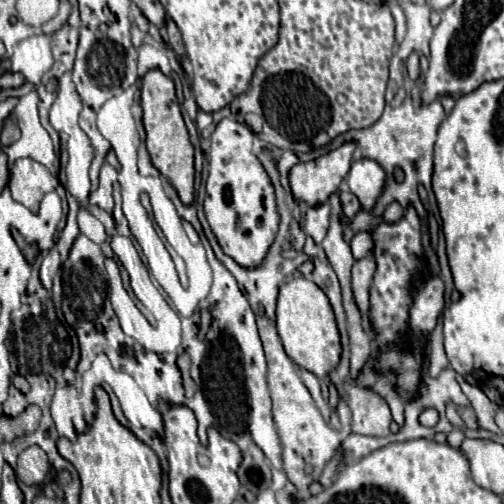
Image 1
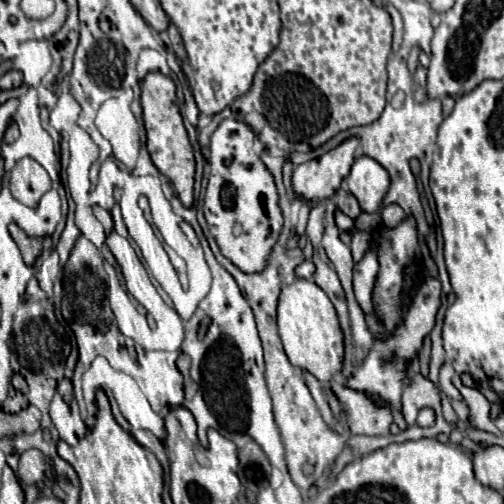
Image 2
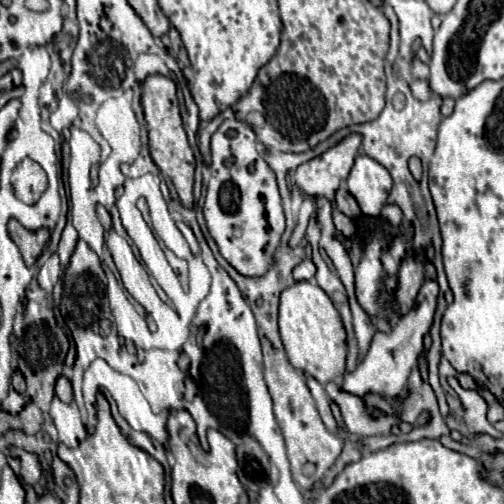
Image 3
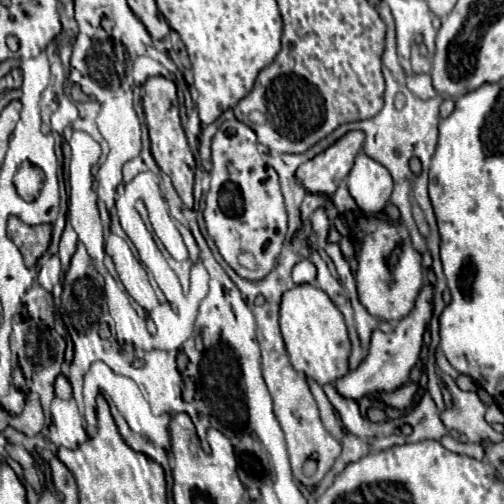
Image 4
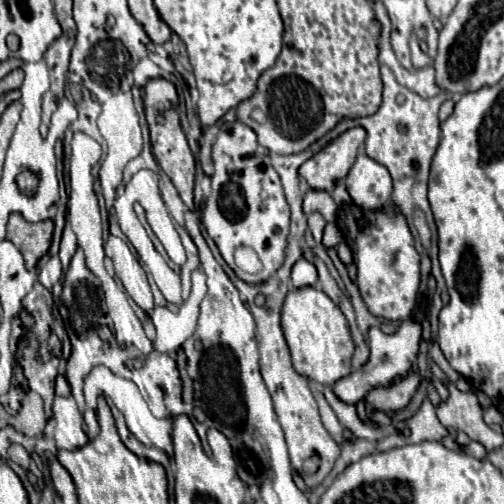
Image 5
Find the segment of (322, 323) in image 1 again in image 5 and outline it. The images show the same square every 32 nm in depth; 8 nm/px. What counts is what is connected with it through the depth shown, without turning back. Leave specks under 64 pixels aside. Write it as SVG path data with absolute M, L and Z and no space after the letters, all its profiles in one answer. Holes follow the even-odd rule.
M314 286L304 288L292 288L282 306L282 332L292 356L294 370L310 380L316 380L318 384L332 386L342 376L348 376L352 372L352 352L354 344L350 338L348 324L344 320L344 314L328 296L324 296L322 290Z

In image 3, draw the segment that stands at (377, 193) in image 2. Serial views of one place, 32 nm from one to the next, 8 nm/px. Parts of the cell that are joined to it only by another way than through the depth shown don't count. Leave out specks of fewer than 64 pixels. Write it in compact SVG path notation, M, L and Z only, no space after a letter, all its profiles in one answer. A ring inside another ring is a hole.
M366 154L356 156L356 162L348 176L348 190L358 200L358 206L368 216L380 216L386 204L392 178L388 170Z

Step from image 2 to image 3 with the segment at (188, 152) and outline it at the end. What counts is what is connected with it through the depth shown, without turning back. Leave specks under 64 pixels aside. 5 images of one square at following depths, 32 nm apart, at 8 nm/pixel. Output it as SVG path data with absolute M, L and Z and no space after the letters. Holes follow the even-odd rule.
M152 74L142 82L142 108L144 108L144 118L146 118L146 128L148 128L148 146L150 146L150 156L158 170L168 176L178 192L178 198L182 206L192 208L192 184L194 184L194 154L188 144L180 110L178 110L178 98L176 98L176 84L162 76L162 74Z

